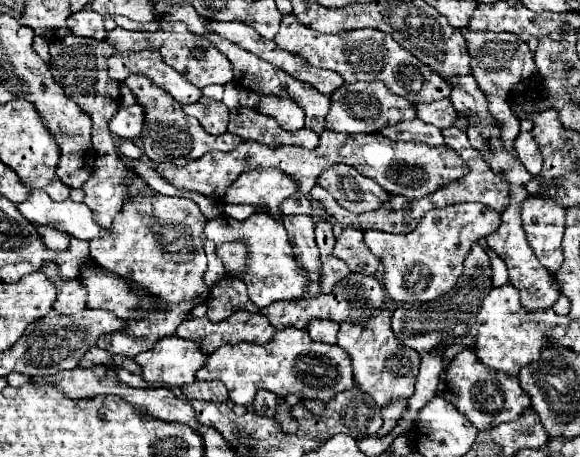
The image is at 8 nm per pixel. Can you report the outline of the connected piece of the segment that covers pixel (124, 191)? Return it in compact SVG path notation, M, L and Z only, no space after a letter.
M92 137L92 145L94 145L94 151L98 155L96 155L96 163L94 163L94 175L82 185L82 189L86 191L84 201L94 211L94 219L98 219L98 223L104 229L110 229L114 215L118 211L122 211L122 207L124 207L126 199L130 199L130 195L132 197L144 197L146 195L146 199L150 199L158 193L154 189L150 189L148 183L138 173L134 173L134 169L130 169L126 165L126 161L118 155L118 147L116 147L114 137Z

